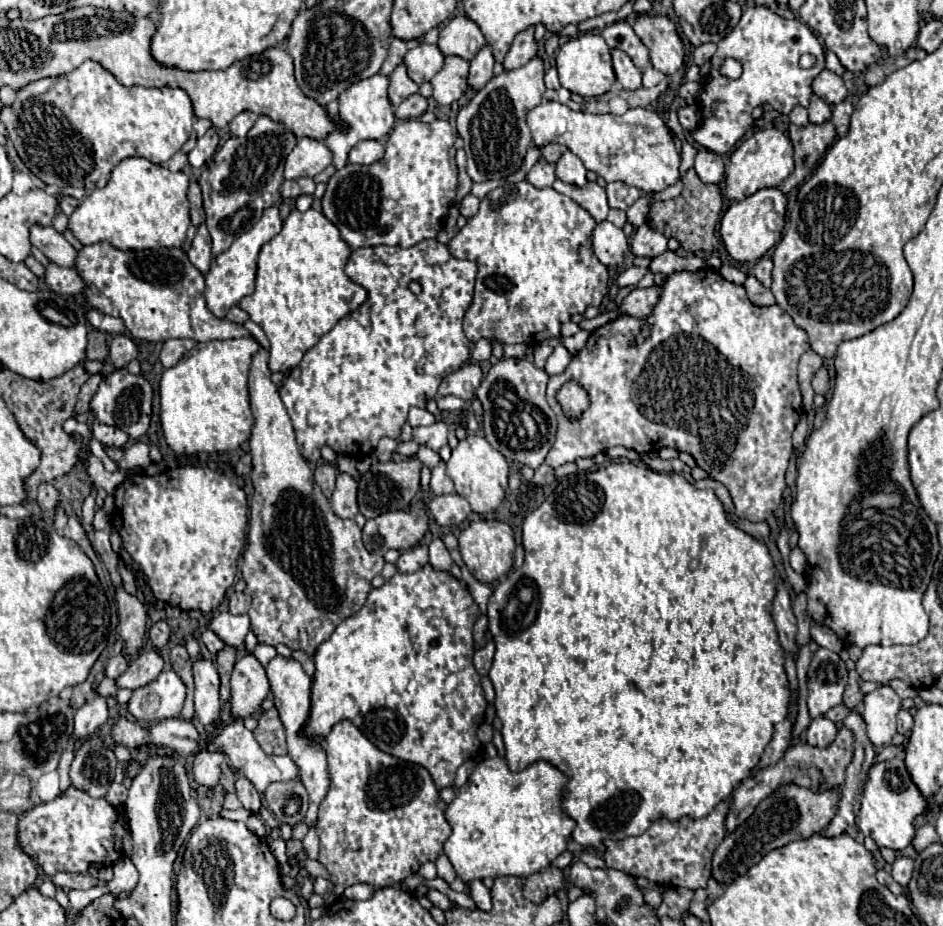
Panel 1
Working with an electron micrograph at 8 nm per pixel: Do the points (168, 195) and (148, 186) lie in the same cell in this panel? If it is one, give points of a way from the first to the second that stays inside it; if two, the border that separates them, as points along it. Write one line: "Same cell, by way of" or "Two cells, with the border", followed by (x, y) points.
Same cell, by way of (168, 190)

